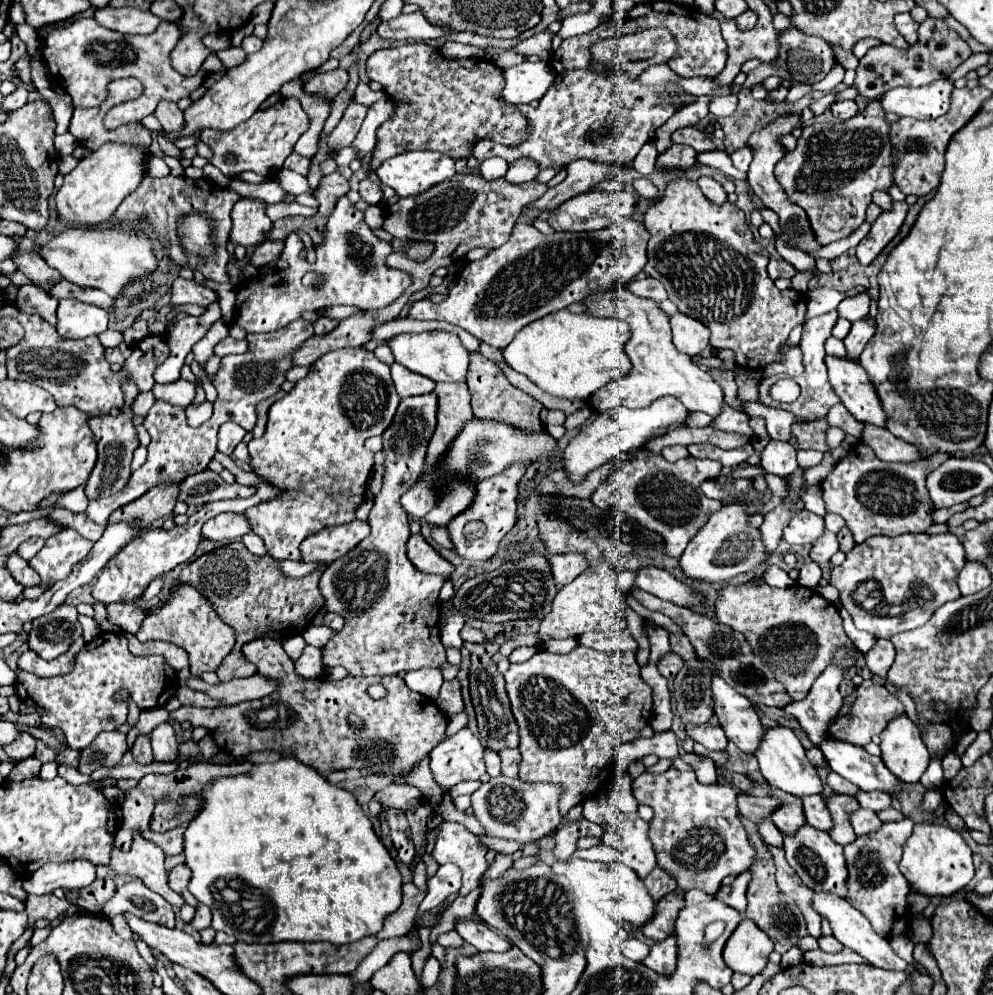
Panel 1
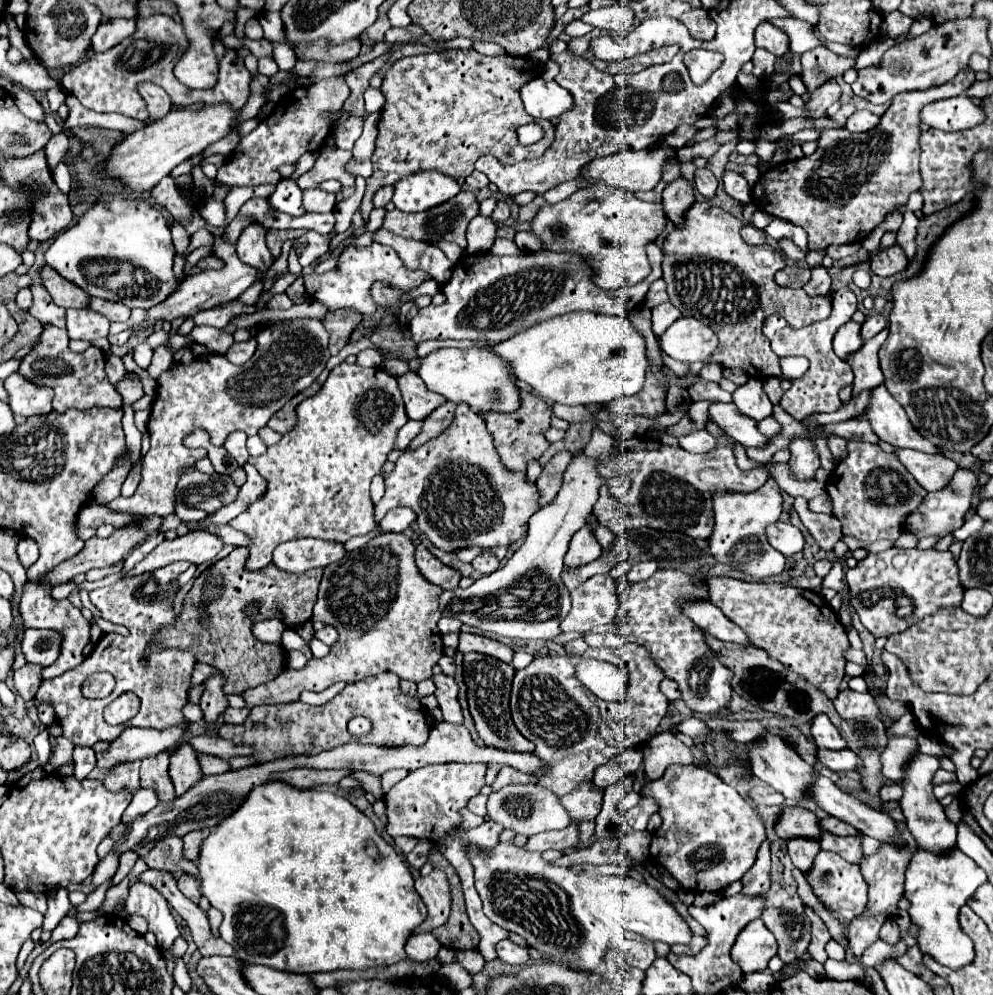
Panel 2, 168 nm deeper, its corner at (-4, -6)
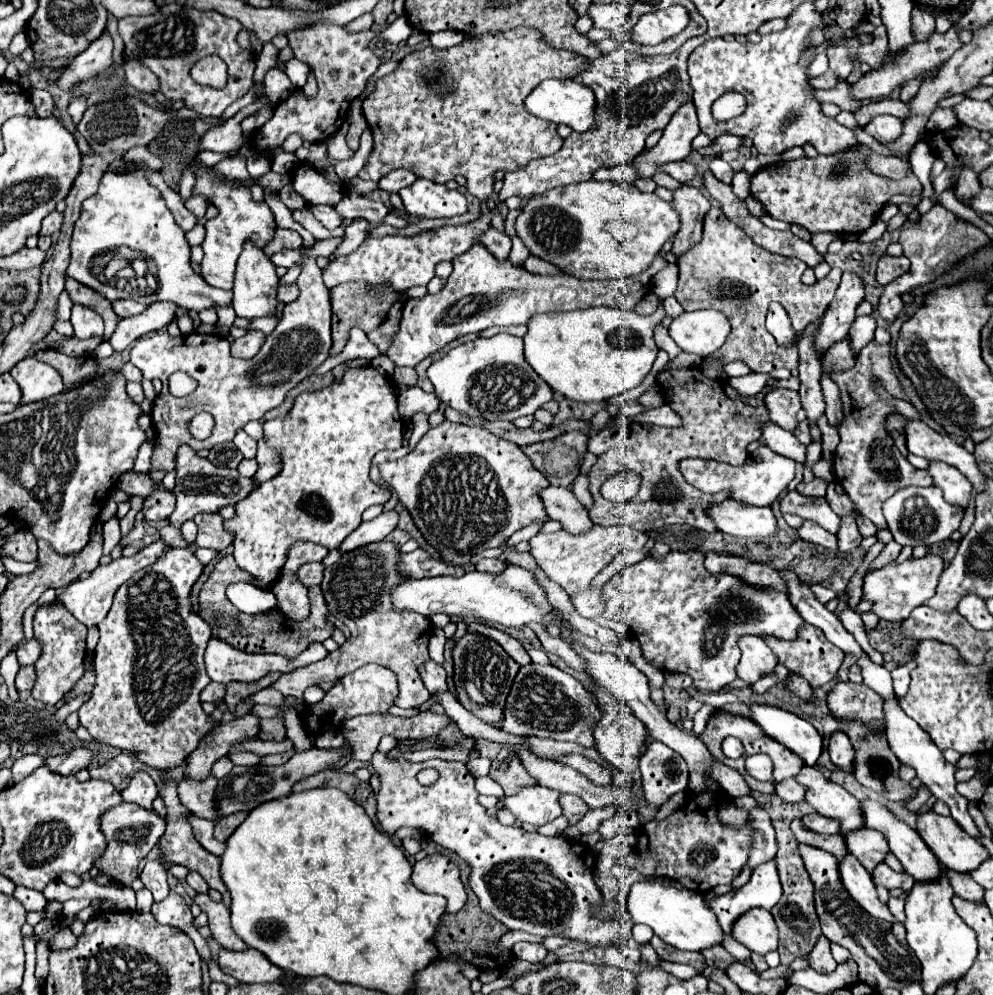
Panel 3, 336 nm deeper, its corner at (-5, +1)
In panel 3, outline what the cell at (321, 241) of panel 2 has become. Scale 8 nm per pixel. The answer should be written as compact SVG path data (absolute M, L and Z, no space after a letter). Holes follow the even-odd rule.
M306 248L284 250L270 256L275 266L287 269L294 266L294 262L298 260L304 262L296 282L300 288L300 296L292 304L284 306L284 318L278 322L276 330L270 336L266 336L264 346L252 360L232 358L230 342L216 334L192 332L188 336L172 338L166 330L158 330L134 342L130 350L130 362L140 368L144 378L158 378L162 382L162 392L156 396L152 408L152 428L158 434L158 446L152 456L152 470L174 470L174 456L180 444L188 444L194 450L200 450L212 448L220 442L230 442L238 428L244 428L250 420L260 420L268 410L280 406L284 402L286 392L292 390L306 376L310 376L312 370L328 358L332 346L330 290L324 286L322 270L318 268L316 260L302 256L304 250ZM178 370L198 380L198 388L190 396L174 398L168 392L168 378ZM198 412L208 412L214 418L212 434L206 440L192 438L188 430L188 422Z

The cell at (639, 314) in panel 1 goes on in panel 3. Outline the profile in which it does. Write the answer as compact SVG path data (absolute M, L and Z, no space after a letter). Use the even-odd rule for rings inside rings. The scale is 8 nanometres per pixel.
M770 422L764 424L762 442L786 458L792 458L802 464L806 462L806 446L802 442L798 442L798 438L792 432L782 430L776 424L770 424Z

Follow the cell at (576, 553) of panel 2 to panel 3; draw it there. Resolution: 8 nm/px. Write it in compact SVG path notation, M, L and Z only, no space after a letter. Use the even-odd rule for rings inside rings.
M548 486L548 488L544 488L544 492L540 492L540 498L544 500L548 518L562 522L566 532L580 534L580 532L586 532L588 528L592 528L588 510L578 502L572 488Z

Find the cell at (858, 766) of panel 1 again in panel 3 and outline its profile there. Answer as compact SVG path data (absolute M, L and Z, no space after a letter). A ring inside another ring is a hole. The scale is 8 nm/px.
M750 702L748 708L752 712L752 720L770 738L774 738L776 742L780 742L782 746L798 754L804 760L804 764L808 766L816 764L822 746L822 736L812 724L808 724L806 720L802 720L800 716L788 710L768 706L768 704Z

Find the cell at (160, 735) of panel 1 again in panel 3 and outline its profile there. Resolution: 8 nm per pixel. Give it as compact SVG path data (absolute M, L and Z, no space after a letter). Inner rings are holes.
M208 776L204 782L182 780L178 786L180 802L198 818L206 818L218 822L222 816L216 812L216 778Z

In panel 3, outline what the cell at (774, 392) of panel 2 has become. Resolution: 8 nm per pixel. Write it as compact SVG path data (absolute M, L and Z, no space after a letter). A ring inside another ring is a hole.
M772 390L766 398L766 406L770 410L770 418L776 426L784 430L794 430L798 426L798 410L800 410L800 396L794 390Z

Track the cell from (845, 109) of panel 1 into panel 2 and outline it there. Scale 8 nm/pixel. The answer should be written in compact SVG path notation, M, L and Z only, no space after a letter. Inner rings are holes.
M855 111L855 113L847 119L845 129L853 131L853 133L861 133L861 131L873 129L877 123L879 123L879 117L873 115L871 111Z

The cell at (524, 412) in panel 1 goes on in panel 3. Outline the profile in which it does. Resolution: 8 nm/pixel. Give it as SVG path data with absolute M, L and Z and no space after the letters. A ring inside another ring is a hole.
M484 558L476 564L476 570L490 572L490 574L500 574L500 572L504 572L504 568L506 568L506 562L498 560L498 558Z

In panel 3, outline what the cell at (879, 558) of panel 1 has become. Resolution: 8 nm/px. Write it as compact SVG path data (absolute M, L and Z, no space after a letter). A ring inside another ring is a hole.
M934 554L924 556L920 560L910 558L902 564L890 562L882 570L876 570L864 578L864 586L862 586L864 600L874 602L874 612L882 620L890 620L890 622L906 620L914 608L918 608L930 596L934 596L934 590L936 590L936 584L938 584L942 570L944 570L942 560L940 560L940 556L934 556Z

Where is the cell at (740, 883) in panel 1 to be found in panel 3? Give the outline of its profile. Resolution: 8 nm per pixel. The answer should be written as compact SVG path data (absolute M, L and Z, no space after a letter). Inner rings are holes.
M754 808L750 810L750 824L752 824L752 852L748 864L756 868L762 862L768 862L776 856L776 838L770 816L766 810Z

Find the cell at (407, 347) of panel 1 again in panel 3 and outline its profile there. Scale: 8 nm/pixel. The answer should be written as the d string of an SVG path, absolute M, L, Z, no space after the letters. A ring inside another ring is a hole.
M496 334L492 338L478 338L452 348L444 358L428 368L434 394L446 406L472 418L514 420L534 414L552 400L552 388L548 388L548 384L544 384L544 380L540 380L524 360L522 346L522 338Z

